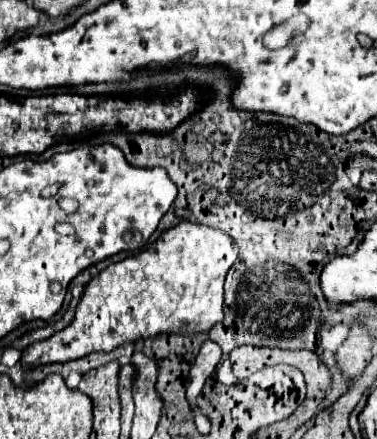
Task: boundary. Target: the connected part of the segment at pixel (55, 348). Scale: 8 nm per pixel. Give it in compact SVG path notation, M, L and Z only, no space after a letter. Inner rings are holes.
M182 221L166 229L154 247L112 263L98 273L86 285L74 321L60 333L24 349L22 365L36 367L54 361L72 361L166 331L210 331L224 319L224 279L236 259L238 247L228 233Z

